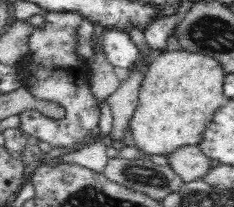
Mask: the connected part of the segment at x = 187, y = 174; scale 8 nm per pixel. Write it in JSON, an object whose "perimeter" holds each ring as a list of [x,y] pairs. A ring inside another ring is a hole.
{"perimeter":[[[182,146],[166,156],[167,165],[186,183],[203,178],[210,171],[210,159],[198,146]]]}

